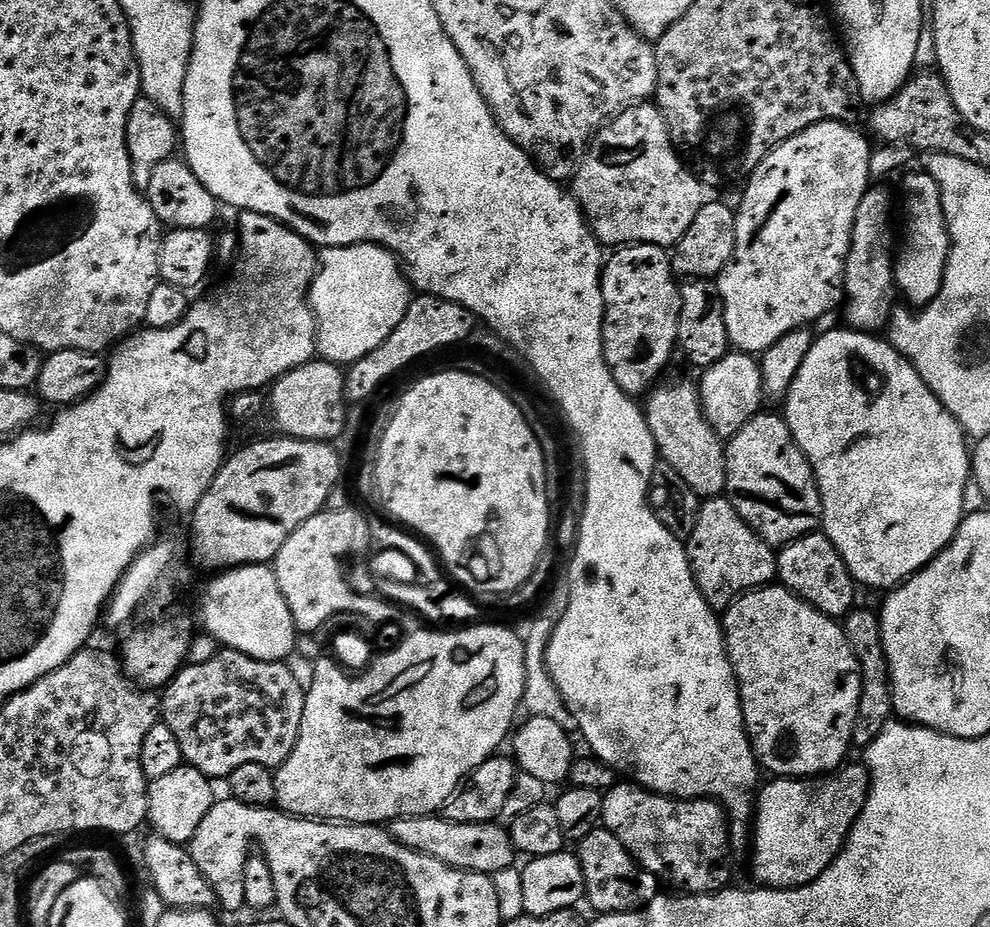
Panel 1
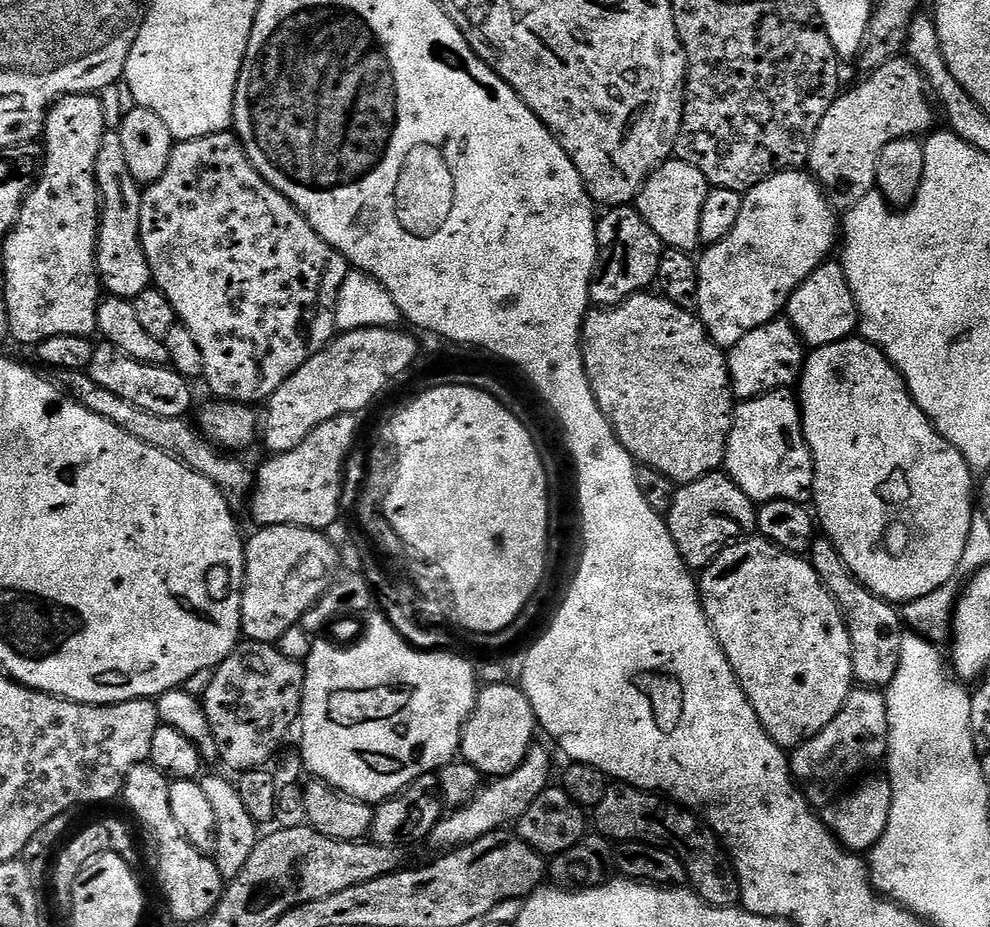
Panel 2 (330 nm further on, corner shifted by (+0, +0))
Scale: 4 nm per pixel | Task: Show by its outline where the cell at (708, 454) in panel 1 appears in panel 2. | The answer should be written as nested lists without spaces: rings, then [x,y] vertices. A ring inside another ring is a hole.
[[[652,294],[631,296],[629,300],[616,305],[614,308],[597,307],[595,310],[589,311],[584,318],[582,333],[584,369],[602,414],[612,423],[616,437],[622,442],[622,446],[629,452],[632,459],[636,461],[637,465],[658,470],[658,474],[666,474],[666,478],[670,478],[673,484],[679,486],[708,476],[723,465],[724,451],[728,445],[728,435],[732,429],[732,417],[734,415],[732,383],[728,377],[728,362],[725,353],[708,336],[699,315],[695,311],[689,310],[685,305],[670,302],[668,297],[663,294],[648,295]]]

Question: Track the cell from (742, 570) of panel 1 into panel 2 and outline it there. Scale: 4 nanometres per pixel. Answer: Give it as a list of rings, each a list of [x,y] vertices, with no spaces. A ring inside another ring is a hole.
[[[717,470],[677,487],[674,506],[670,506],[666,523],[685,566],[690,570],[703,570],[714,558],[718,558],[722,550],[738,540],[751,537],[757,531],[757,511],[754,501],[729,476]]]

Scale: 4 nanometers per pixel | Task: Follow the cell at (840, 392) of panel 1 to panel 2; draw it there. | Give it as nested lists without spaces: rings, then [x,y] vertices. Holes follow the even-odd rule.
[[[849,338],[842,342],[834,342],[830,346],[813,348],[807,353],[804,371],[800,373],[798,381],[798,403],[800,406],[800,423],[804,425],[804,437],[808,449],[812,451],[812,465],[814,466],[814,507],[818,517],[819,527],[823,535],[832,541],[832,545],[842,554],[846,566],[858,577],[875,596],[882,597],[889,604],[903,606],[912,600],[922,598],[926,594],[934,594],[934,590],[949,587],[953,583],[952,575],[961,571],[964,563],[966,542],[972,539],[970,534],[971,520],[974,513],[974,488],[972,492],[973,469],[968,467],[962,454],[938,434],[938,430],[926,418],[926,414],[914,402],[910,390],[897,368],[886,358],[886,354],[875,344],[863,338]]]

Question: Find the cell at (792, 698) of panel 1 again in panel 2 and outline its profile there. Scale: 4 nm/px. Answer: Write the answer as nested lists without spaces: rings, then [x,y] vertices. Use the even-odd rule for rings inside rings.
[[[756,534],[751,538],[738,540],[726,550],[722,550],[718,554],[718,558],[714,558],[712,563],[699,573],[698,587],[706,618],[712,623],[714,634],[730,662],[730,666],[734,670],[750,706],[754,706],[754,714],[758,714],[766,734],[770,734],[772,741],[785,750],[795,750],[810,738],[814,738],[822,730],[826,730],[826,726],[830,726],[830,722],[834,722],[834,718],[838,718],[846,698],[854,690],[852,647],[850,646],[850,634],[844,621],[844,615],[840,613],[840,607],[836,604],[836,599],[826,590],[826,586],[820,580],[820,575],[814,571],[811,563],[803,555],[782,550],[776,544],[772,544],[765,540],[763,536]]]

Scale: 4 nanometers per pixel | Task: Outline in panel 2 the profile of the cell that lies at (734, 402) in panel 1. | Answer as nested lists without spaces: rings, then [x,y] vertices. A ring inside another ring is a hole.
[[[777,318],[766,322],[766,326],[758,326],[758,330],[750,330],[746,338],[727,349],[726,359],[733,397],[743,402],[765,392],[791,389],[791,384],[793,387],[804,371],[806,345],[800,341],[800,335],[787,318]]]

